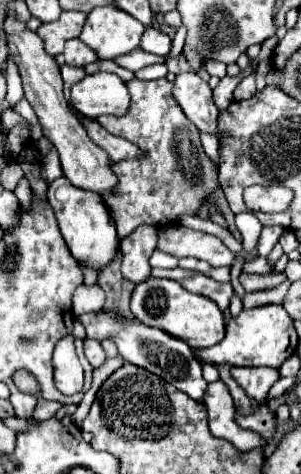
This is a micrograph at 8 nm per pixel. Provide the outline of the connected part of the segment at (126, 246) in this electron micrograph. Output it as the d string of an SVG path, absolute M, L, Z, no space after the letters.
M141 225L131 235L127 235L121 241L121 253L123 253L123 277L141 283L151 275L149 257L157 243L157 229L151 225Z

